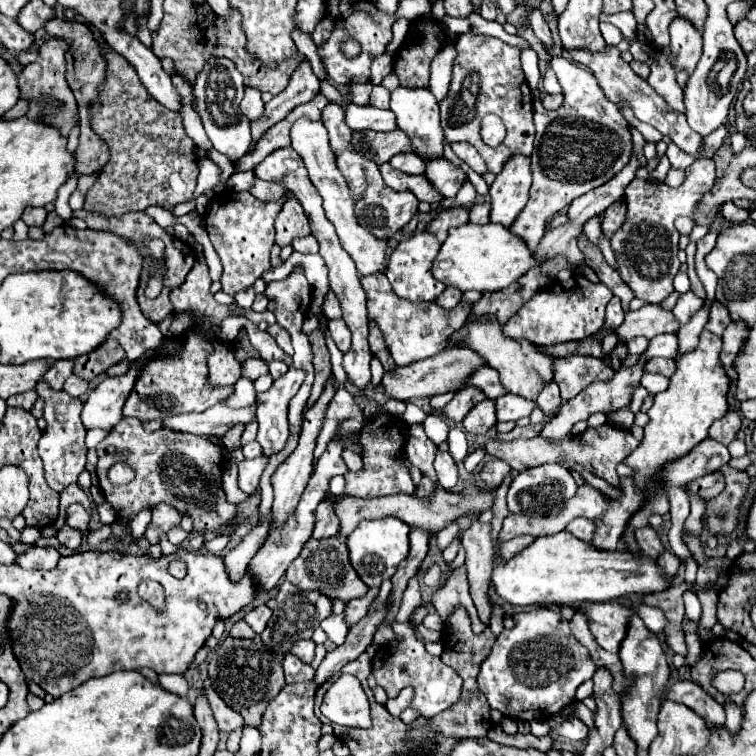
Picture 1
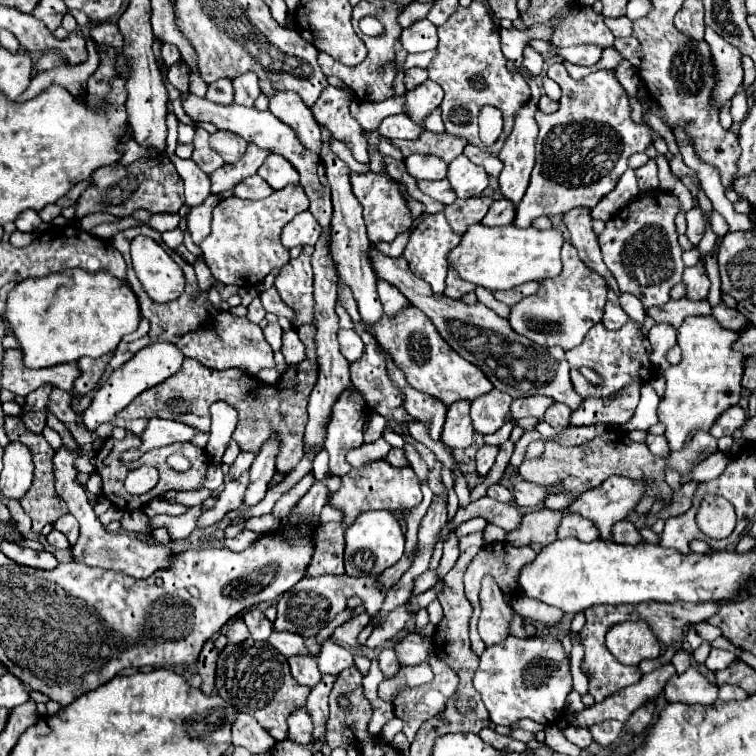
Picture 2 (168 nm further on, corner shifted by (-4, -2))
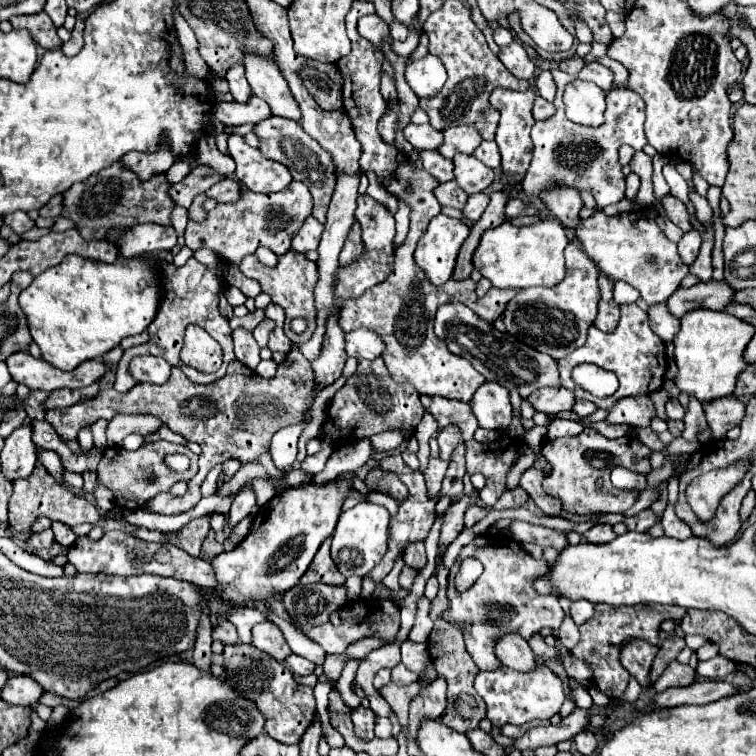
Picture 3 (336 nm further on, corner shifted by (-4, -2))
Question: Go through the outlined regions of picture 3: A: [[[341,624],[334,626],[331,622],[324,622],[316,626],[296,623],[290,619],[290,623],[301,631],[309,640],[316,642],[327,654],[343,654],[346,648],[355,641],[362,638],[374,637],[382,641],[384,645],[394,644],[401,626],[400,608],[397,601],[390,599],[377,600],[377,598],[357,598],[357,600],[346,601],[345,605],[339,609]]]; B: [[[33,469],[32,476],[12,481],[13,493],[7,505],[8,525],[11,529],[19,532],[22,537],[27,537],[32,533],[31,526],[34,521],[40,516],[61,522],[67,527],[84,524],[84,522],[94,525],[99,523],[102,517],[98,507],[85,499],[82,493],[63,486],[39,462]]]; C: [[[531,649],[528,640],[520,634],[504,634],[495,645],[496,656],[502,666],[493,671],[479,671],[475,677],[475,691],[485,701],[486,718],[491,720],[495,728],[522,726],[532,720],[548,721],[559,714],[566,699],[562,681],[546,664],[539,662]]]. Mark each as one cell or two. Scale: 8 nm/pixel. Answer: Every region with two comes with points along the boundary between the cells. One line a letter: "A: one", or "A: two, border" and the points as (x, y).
A: one
B: one
C: two, border (540, 663), (532, 670), (526, 672), (512, 669), (504, 664), (502, 665)

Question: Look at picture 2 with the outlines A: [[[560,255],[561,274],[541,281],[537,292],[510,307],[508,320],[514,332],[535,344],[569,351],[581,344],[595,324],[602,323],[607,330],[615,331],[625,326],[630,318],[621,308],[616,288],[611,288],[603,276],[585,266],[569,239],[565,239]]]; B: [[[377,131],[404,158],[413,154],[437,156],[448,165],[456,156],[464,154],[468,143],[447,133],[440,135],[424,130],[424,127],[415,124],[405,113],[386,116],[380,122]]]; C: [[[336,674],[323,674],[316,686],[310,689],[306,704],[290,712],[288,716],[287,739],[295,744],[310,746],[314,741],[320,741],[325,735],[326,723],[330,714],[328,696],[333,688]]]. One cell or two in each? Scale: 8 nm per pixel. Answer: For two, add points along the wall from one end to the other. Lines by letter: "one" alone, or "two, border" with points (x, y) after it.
A: two, border (610, 287), (606, 295), (601, 318), (602, 322)
B: two, border (424, 131), (414, 139), (389, 138), (387, 140)
C: two, border (304, 704), (311, 717), (314, 740)

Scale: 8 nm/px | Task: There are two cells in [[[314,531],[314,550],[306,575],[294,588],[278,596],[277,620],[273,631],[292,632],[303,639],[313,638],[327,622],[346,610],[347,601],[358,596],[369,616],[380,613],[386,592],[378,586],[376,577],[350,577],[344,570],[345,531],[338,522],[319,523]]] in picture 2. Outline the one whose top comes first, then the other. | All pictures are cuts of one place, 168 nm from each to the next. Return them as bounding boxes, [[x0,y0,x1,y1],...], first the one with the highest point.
[[306,522,345,575],[273,574,386,639]]

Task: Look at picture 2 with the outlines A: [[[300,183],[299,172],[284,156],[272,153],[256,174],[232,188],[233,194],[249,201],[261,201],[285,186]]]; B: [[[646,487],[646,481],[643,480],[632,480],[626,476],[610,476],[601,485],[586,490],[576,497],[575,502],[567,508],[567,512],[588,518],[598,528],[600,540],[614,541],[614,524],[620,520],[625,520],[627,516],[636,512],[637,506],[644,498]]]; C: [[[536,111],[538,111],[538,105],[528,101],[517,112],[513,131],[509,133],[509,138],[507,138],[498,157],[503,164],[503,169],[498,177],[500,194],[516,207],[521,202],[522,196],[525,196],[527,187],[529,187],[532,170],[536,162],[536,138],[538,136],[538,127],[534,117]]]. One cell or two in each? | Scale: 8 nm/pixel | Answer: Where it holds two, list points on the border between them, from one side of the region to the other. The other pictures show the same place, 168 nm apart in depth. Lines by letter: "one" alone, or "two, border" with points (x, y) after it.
A: two, border (256, 174), (266, 182), (276, 190)
B: one
C: one

